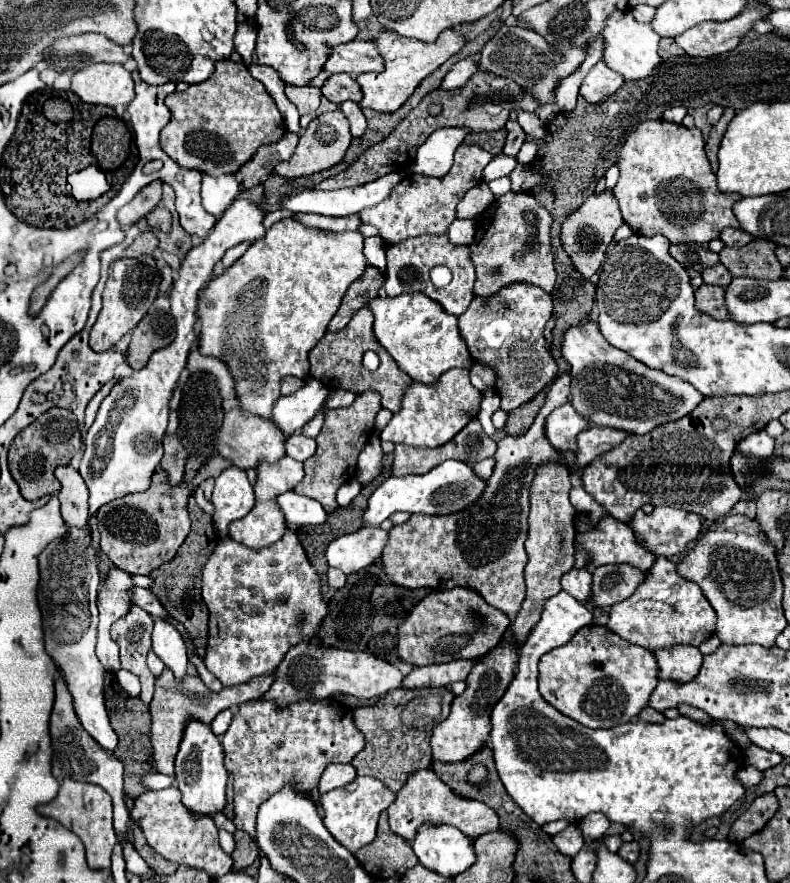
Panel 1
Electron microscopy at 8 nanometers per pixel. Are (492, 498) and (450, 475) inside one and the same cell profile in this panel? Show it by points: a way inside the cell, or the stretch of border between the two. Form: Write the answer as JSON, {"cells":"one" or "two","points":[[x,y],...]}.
{"cells":"two","points":[[411,515],[449,516],[457,514],[470,507],[482,497],[487,488],[487,479]]}

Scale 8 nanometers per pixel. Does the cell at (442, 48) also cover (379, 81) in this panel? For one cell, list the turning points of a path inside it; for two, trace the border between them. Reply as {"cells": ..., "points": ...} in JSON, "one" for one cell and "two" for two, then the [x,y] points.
{"cells":"one","points":[[404,69]]}

